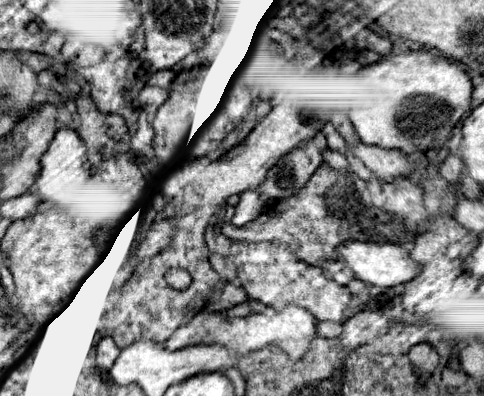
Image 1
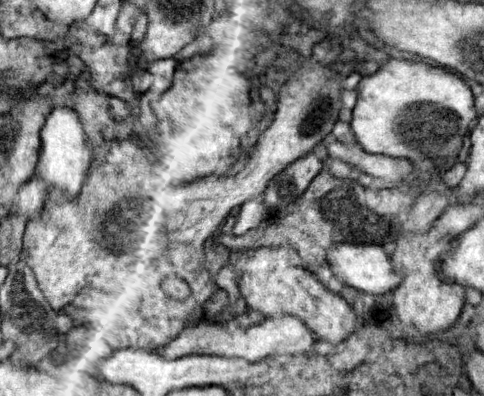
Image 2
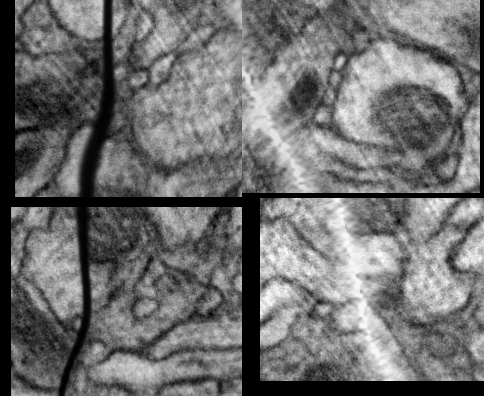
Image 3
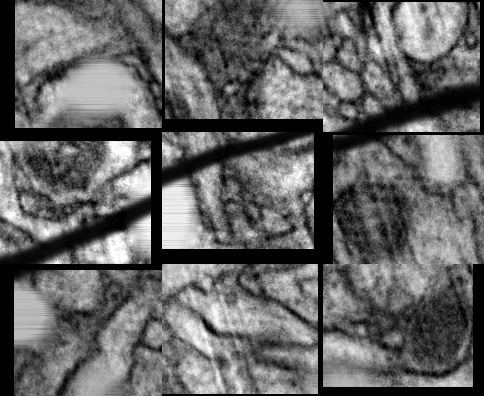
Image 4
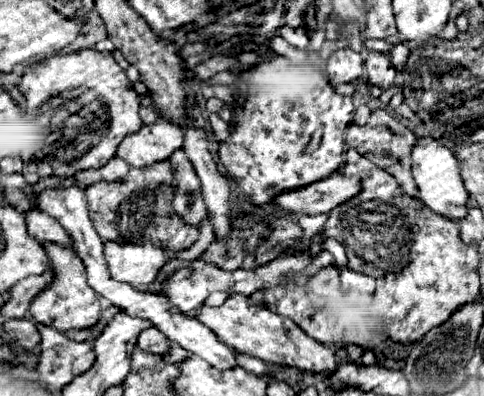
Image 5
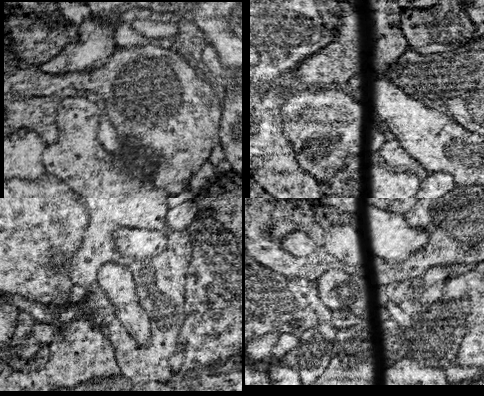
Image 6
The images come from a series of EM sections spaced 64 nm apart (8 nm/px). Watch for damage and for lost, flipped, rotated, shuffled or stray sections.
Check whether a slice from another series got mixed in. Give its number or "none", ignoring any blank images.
6

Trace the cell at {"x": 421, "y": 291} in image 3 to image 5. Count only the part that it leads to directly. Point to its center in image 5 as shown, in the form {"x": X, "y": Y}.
{"x": 70, "y": 304}

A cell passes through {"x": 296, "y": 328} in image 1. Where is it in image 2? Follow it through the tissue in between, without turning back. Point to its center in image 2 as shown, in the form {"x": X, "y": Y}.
{"x": 289, "y": 337}

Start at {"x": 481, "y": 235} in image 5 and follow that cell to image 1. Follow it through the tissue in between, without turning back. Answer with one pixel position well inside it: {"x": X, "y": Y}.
{"x": 20, "y": 207}

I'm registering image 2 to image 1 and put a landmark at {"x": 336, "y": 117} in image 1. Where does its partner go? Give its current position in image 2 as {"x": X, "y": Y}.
{"x": 338, "y": 128}

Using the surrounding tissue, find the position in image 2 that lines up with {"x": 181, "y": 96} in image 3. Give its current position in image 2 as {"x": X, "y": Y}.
{"x": 192, "y": 107}

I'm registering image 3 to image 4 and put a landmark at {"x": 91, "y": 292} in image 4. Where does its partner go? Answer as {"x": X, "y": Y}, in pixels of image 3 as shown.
{"x": 410, "y": 305}

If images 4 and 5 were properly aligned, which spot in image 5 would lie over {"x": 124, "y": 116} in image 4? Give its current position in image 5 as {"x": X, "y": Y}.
{"x": 102, "y": 98}

